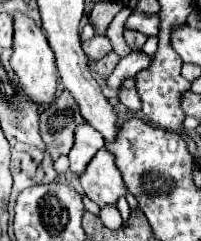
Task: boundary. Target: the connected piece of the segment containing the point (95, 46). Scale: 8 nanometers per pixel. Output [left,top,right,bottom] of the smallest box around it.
[83,36,113,58]

